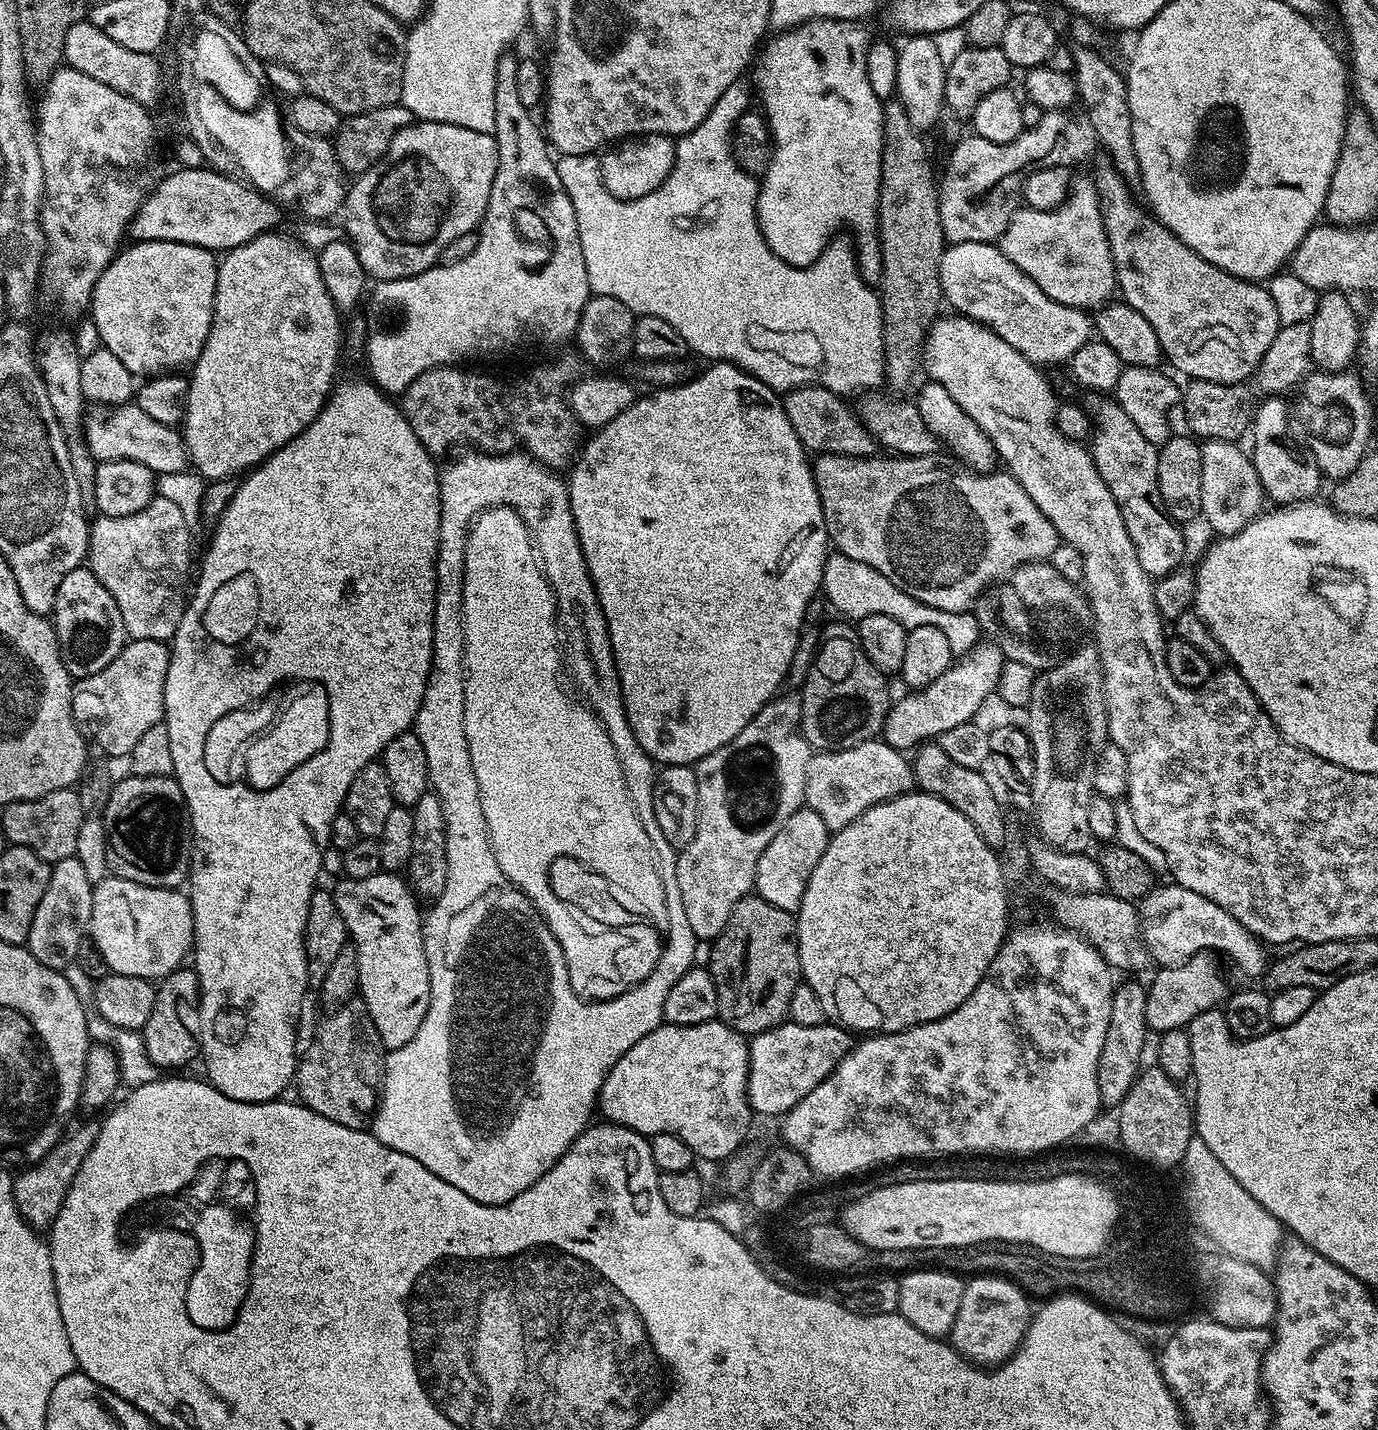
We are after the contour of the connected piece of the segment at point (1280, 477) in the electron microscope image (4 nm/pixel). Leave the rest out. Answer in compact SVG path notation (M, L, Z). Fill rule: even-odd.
M1272 394L1264 398L1261 404L1259 401L1250 425L1251 436L1252 465L1254 470L1258 470L1265 497L1273 505L1297 504L1317 495L1315 492L1320 488L1322 473L1316 461L1297 443L1290 431L1290 404L1287 399Z

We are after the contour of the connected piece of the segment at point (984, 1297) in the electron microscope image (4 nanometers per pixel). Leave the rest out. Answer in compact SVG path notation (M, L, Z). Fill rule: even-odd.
M976 1274L964 1285L962 1303L958 1305L958 1318L954 1318L954 1326L950 1333L950 1343L960 1355L972 1361L977 1366L999 1366L1019 1348L1028 1332L1029 1323L1034 1315L1033 1309L1028 1309L1029 1297L1023 1288L995 1274Z

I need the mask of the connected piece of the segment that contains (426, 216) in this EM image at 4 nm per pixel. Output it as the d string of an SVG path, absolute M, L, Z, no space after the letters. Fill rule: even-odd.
M422 120L398 130L384 159L359 173L347 189L342 207L343 235L358 254L365 273L373 281L401 280L422 274L441 263L440 255L454 238L476 232L490 202L490 186L498 170L498 146L491 132L466 130L446 122Z

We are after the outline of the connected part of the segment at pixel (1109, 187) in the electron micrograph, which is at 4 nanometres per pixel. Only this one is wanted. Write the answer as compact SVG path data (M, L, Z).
M1115 167L1100 168L1094 172L1096 181L1096 193L1100 199L1100 207L1104 214L1104 229L1108 234L1110 242L1110 250L1112 251L1112 261L1116 267L1116 282L1118 292L1123 303L1129 304L1134 310L1138 310L1138 314L1142 314L1142 318L1146 318L1146 322L1150 322L1150 326L1154 326L1154 334L1158 334L1158 342L1160 350L1165 361L1169 360L1178 371L1184 375L1184 378L1193 380L1209 380L1210 382L1222 382L1223 384L1242 384L1249 378L1255 377L1256 368L1262 362L1262 358L1266 354L1266 350L1270 350L1270 342L1274 342L1274 338L1278 334L1278 330L1282 327L1278 310L1276 309L1274 298L1268 292L1267 287L1263 283L1255 280L1243 280L1234 274L1230 274L1226 270L1222 270L1218 266L1214 266L1210 262L1206 262L1206 258L1202 258L1194 250L1190 250L1190 246L1186 246L1181 240L1170 231L1165 224L1161 224L1151 211L1145 208L1143 203L1135 204L1133 193L1126 186L1126 182L1116 172Z

